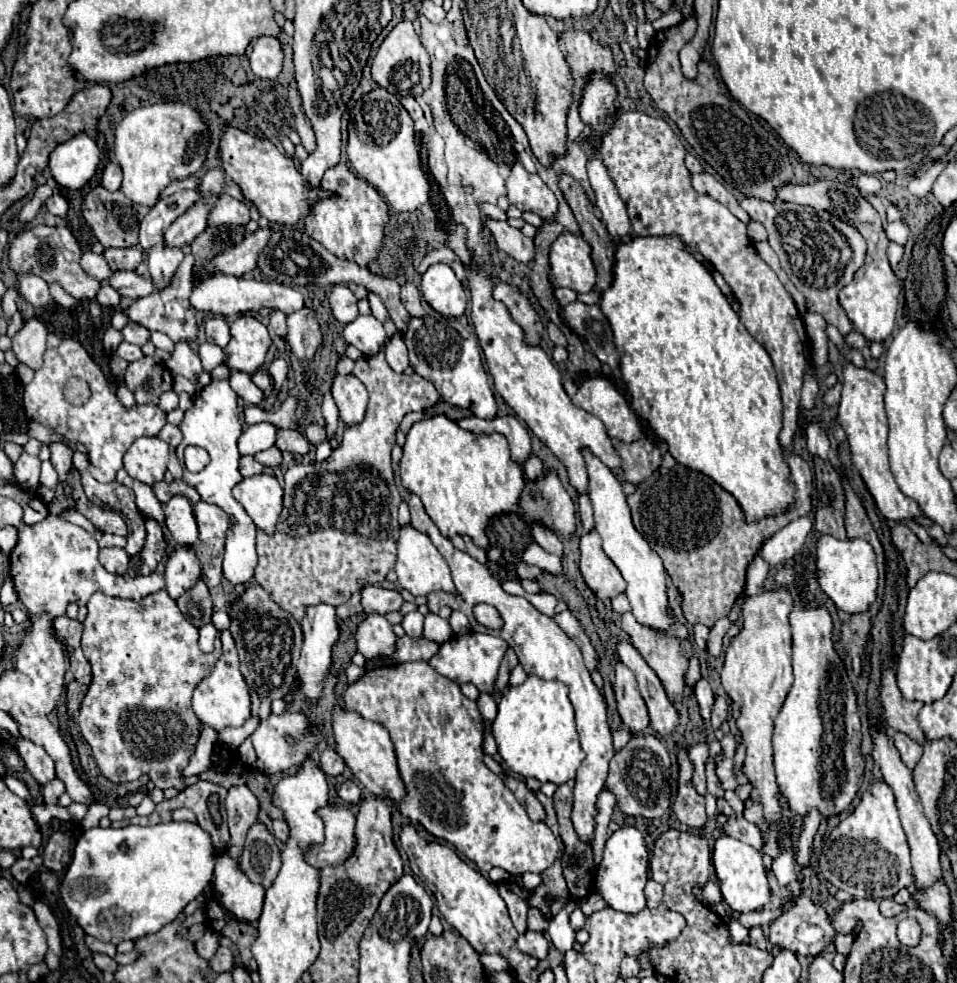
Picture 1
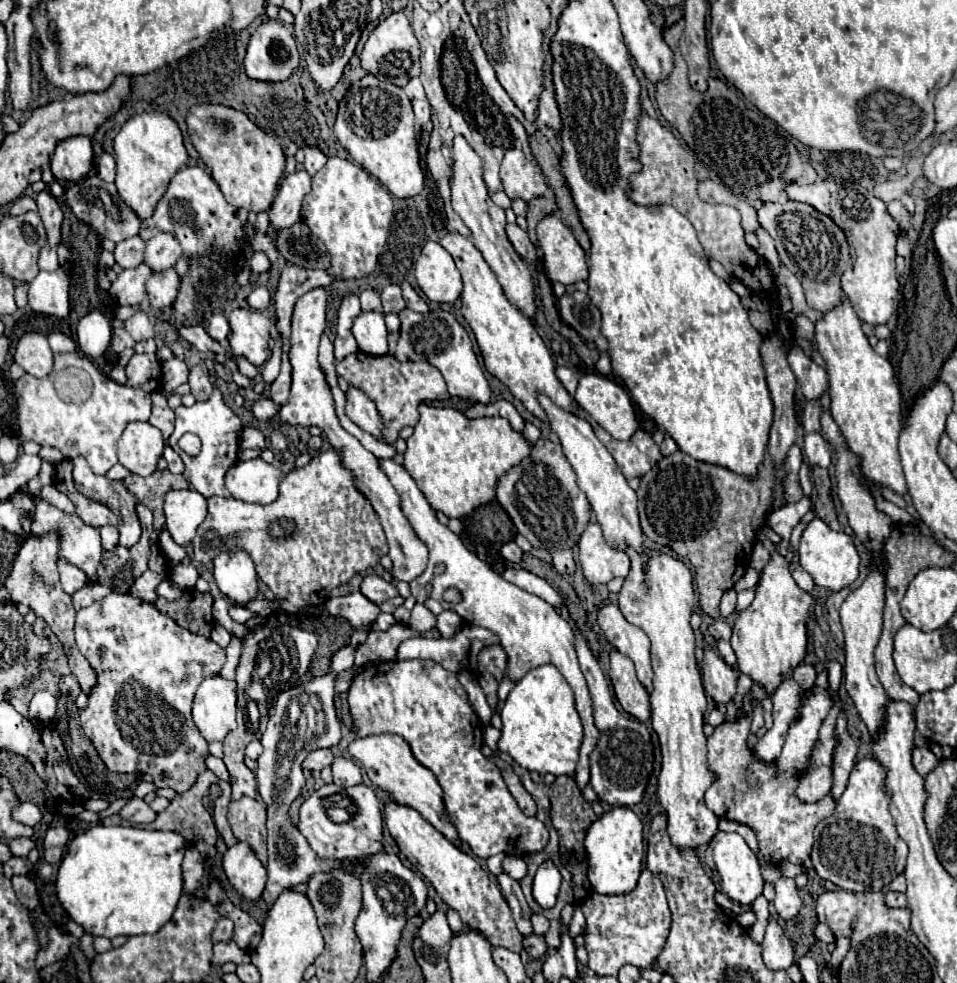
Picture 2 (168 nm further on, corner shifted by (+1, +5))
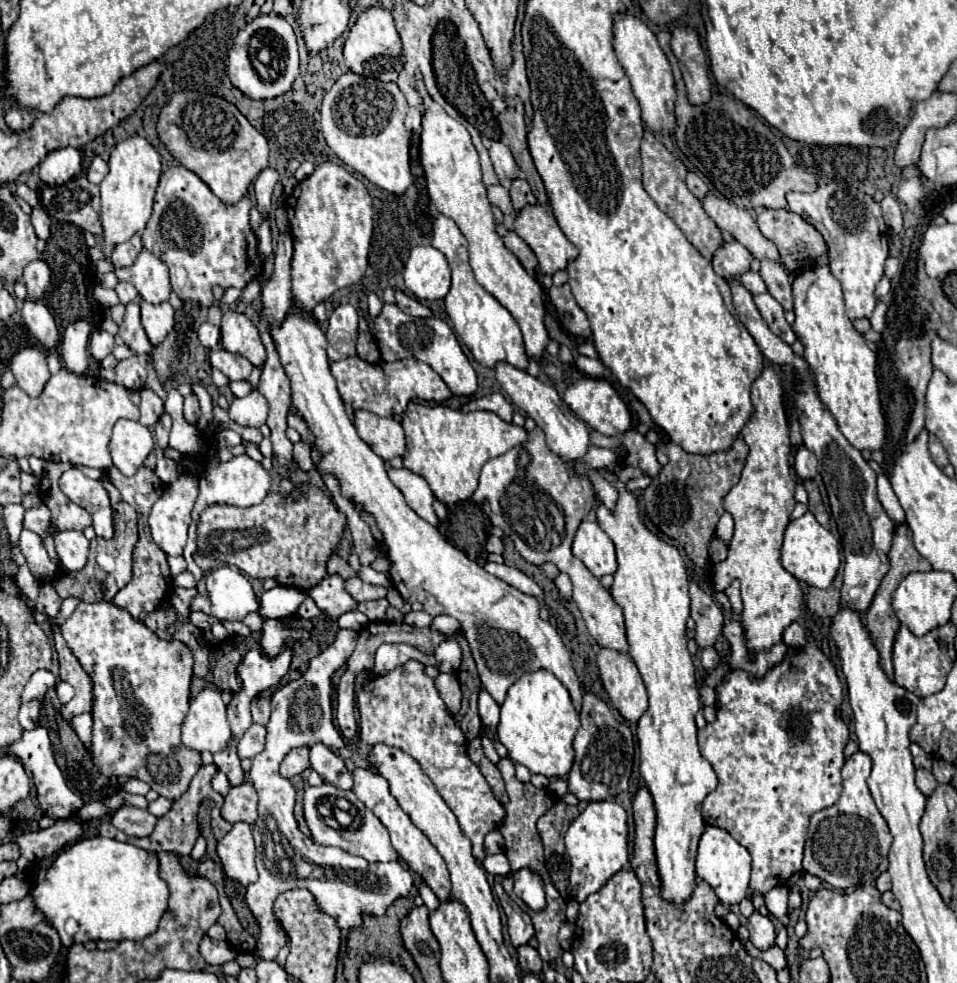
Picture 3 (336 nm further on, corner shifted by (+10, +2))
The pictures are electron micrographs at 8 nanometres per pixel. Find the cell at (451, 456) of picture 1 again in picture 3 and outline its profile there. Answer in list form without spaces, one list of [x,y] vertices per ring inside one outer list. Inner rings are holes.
[[[410,402],[406,412],[402,414],[402,426],[406,430],[406,454],[404,454],[404,468],[420,474],[430,484],[434,496],[444,504],[456,504],[468,500],[474,490],[478,488],[478,474],[480,468],[488,458],[502,456],[510,448],[526,442],[526,430],[516,424],[504,422],[494,412],[458,412],[448,406],[422,406]]]

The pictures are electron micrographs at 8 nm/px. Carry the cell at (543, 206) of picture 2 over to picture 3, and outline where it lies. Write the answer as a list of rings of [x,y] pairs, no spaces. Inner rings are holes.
[[[514,178],[512,180],[512,186],[510,186],[510,196],[512,196],[512,204],[514,204],[514,210],[518,212],[522,206],[526,204],[534,204],[536,198],[528,186],[528,182],[524,178]]]

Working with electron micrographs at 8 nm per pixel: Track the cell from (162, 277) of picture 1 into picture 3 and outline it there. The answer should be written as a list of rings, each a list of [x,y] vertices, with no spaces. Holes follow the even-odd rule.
[[[142,300],[142,326],[152,346],[158,346],[174,326],[174,308],[170,302],[162,304],[148,304]]]

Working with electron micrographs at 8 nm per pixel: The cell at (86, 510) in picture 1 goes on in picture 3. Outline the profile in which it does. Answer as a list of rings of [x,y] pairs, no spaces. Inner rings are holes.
[[[48,462],[48,470],[40,480],[40,498],[42,502],[50,508],[52,512],[52,526],[56,530],[84,530],[86,526],[92,524],[90,514],[72,504],[60,490],[58,478],[62,476],[64,470],[68,470],[70,464],[62,462]]]

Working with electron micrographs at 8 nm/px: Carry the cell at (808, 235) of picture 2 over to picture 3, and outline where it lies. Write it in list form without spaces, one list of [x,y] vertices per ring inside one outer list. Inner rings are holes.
[[[762,210],[756,222],[760,232],[778,246],[782,264],[790,274],[812,264],[804,258],[826,256],[826,242],[820,232],[790,210]]]

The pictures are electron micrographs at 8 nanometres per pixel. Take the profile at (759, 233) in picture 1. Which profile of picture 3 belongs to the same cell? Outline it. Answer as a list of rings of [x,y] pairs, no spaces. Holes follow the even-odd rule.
[[[762,260],[760,276],[764,278],[768,292],[782,304],[782,308],[792,310],[792,282],[788,272],[772,260]]]

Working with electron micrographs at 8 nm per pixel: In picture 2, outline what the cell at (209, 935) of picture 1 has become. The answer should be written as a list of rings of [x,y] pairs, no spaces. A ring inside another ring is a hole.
[[[221,917],[221,919],[217,921],[217,925],[215,925],[213,933],[211,933],[211,941],[213,941],[213,943],[229,941],[229,939],[231,939],[231,935],[233,935],[233,921],[231,921],[231,919]]]

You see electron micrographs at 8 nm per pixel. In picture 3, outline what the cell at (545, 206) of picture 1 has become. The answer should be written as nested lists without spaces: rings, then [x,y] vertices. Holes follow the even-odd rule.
[[[500,140],[492,142],[488,152],[490,152],[490,160],[492,160],[494,170],[500,180],[512,180],[512,178],[520,176],[520,168],[516,166],[512,152],[508,150],[508,146],[504,142],[500,142]]]

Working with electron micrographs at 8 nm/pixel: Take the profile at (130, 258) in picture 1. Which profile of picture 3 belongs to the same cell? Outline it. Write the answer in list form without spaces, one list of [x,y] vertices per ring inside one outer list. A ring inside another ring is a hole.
[[[132,236],[128,242],[122,242],[118,244],[114,250],[112,250],[112,264],[114,268],[126,268],[130,264],[134,264],[134,260],[138,258],[138,254],[142,252],[142,240],[140,236]]]

